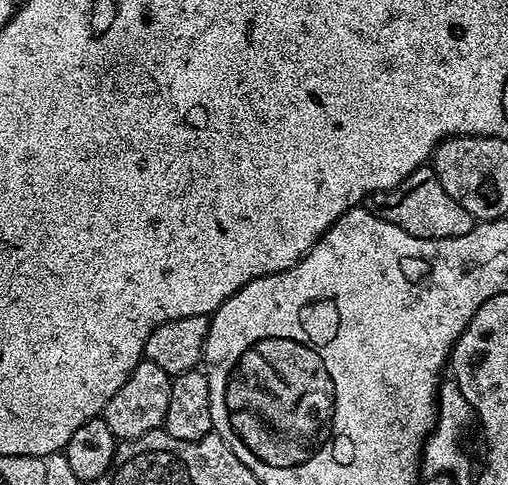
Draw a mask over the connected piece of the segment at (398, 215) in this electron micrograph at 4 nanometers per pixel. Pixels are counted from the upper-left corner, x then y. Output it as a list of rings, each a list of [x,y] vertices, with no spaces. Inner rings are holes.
[[[422,165],[405,176],[393,187],[382,191],[372,191],[363,200],[363,206],[375,213],[383,221],[391,221],[403,229],[403,233],[411,233],[411,237],[424,239],[446,239],[447,237],[463,237],[471,233],[475,220],[463,205],[443,185],[439,185],[439,177],[432,166]]]

